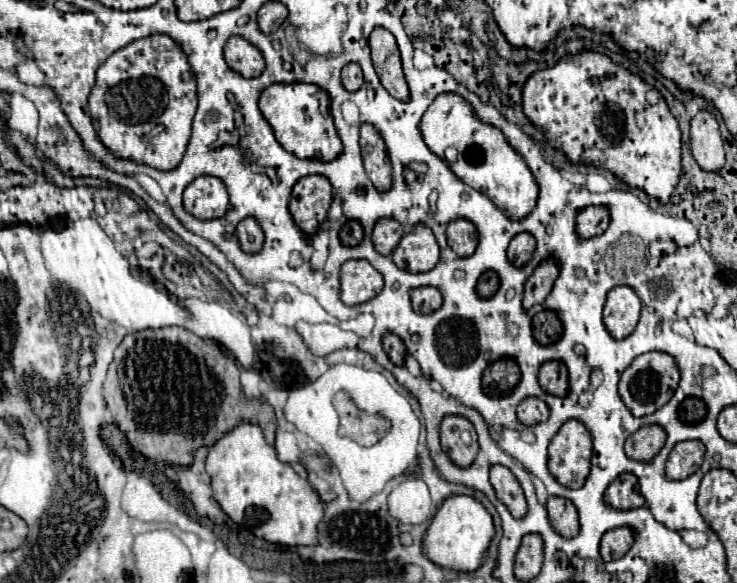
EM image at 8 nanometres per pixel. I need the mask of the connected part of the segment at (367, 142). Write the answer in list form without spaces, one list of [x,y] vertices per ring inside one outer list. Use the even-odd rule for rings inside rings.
[[[362,124],[360,148],[362,148],[364,168],[372,184],[378,190],[388,190],[392,186],[392,164],[386,152],[386,144],[372,124]]]

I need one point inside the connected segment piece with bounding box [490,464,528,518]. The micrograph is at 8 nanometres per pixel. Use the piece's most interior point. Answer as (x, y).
(508, 489)

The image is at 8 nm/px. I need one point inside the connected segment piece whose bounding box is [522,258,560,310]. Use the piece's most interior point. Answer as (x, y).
(539, 285)

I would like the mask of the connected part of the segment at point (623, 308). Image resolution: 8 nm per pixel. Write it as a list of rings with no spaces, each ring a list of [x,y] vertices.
[[[616,286],[608,292],[604,306],[604,326],[614,338],[628,336],[640,320],[642,300],[630,286]]]

